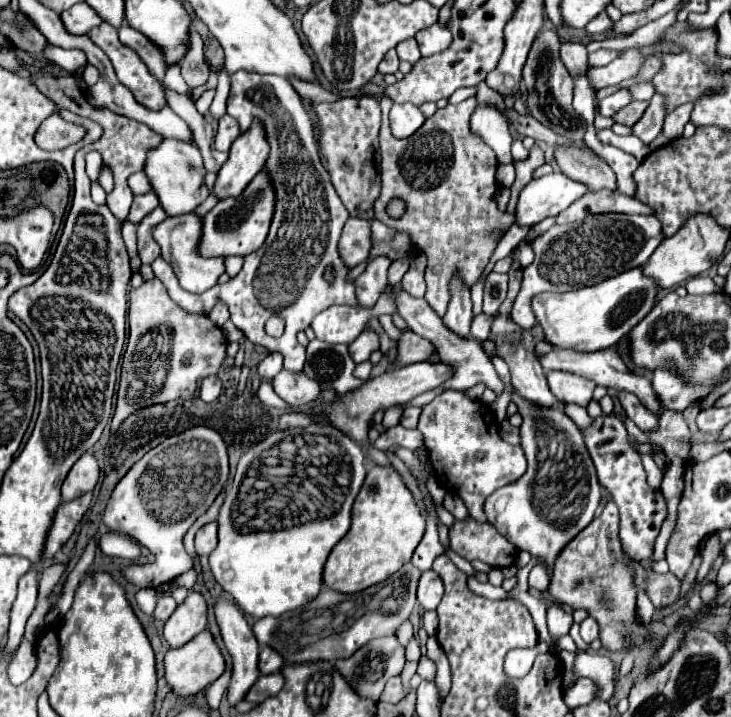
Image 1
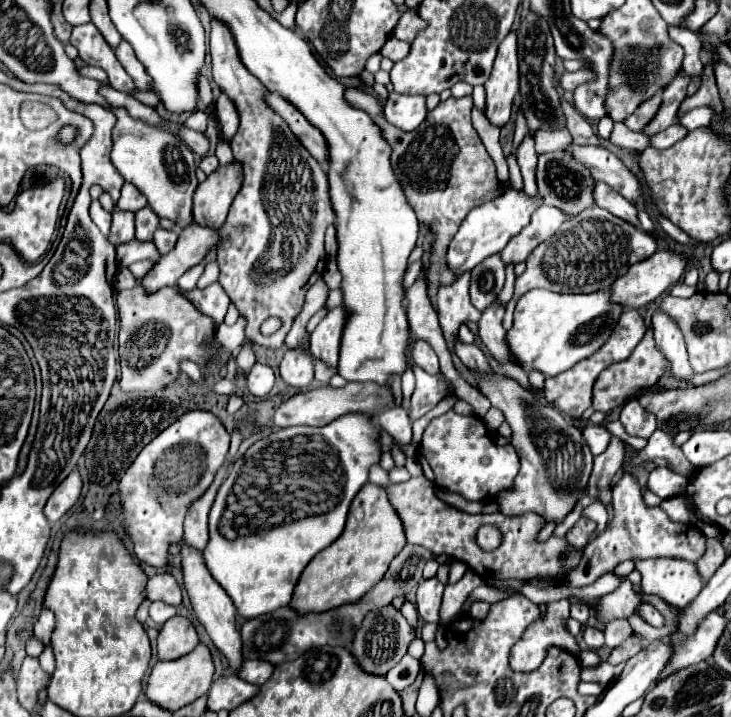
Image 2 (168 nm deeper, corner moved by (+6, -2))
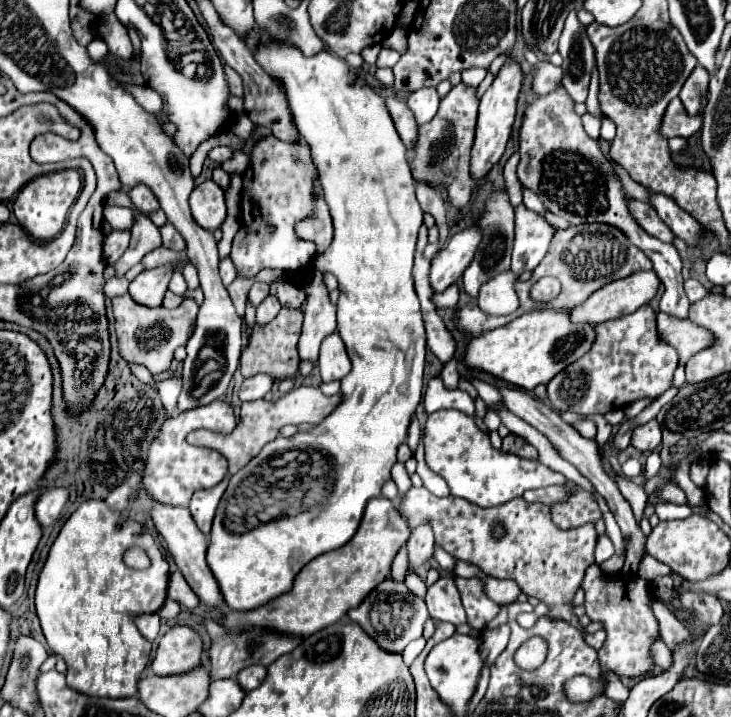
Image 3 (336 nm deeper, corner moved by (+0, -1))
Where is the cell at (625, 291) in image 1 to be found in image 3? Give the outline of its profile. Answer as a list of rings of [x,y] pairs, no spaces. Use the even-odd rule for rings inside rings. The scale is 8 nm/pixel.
[[[533,309],[513,319],[501,329],[493,329],[475,337],[467,345],[463,359],[473,369],[491,373],[493,377],[517,385],[519,389],[533,391],[539,383],[547,383],[557,373],[561,373],[565,365],[571,365],[585,353],[589,353],[595,343],[595,337],[595,325],[573,323],[571,309]]]

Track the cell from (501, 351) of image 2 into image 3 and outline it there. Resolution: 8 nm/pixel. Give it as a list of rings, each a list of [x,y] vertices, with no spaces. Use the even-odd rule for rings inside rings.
[[[501,273],[501,277],[485,283],[477,297],[477,305],[481,305],[481,311],[487,315],[505,315],[517,311],[519,299],[515,293],[515,281],[515,273]]]

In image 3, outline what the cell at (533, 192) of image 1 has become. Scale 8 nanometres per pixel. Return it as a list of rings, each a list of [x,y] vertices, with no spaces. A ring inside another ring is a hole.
[[[471,223],[463,231],[455,233],[449,239],[449,243],[433,257],[429,279],[431,279],[431,287],[437,293],[445,291],[447,287],[451,287],[461,279],[461,275],[473,261],[481,239],[483,239],[483,227]]]

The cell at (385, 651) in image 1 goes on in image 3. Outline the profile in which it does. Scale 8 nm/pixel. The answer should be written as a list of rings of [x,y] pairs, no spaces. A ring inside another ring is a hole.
[[[391,579],[383,581],[379,587],[375,587],[359,607],[351,609],[347,617],[361,625],[365,633],[369,633],[371,639],[377,641],[377,645],[389,653],[401,653],[409,641],[419,639],[423,633],[423,625],[429,619],[427,605],[423,599],[411,595],[403,583],[393,583]]]

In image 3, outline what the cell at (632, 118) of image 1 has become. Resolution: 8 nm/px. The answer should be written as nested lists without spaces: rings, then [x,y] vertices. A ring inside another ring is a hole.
[[[675,97],[665,109],[659,133],[665,135],[665,137],[691,137],[699,129],[701,129],[699,115],[697,117],[689,117],[685,113],[679,97]]]

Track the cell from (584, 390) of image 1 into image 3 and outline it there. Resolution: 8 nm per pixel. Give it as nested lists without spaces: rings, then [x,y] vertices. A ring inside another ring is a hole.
[[[645,305],[635,313],[597,325],[593,349],[547,383],[547,399],[553,409],[561,413],[575,411],[579,415],[603,415],[611,409],[623,409],[643,397],[659,397],[669,389],[675,369],[677,351],[657,337],[655,311]]]

